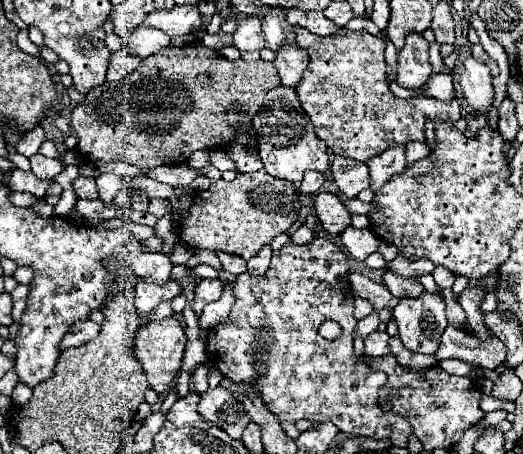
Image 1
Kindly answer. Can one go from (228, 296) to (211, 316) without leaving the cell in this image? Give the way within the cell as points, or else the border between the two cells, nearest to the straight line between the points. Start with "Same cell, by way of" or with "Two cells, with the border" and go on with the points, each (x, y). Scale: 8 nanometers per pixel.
Same cell, by way of (214, 307)

